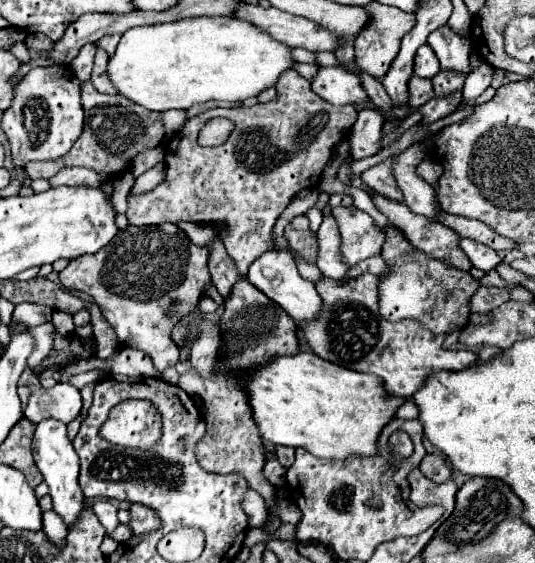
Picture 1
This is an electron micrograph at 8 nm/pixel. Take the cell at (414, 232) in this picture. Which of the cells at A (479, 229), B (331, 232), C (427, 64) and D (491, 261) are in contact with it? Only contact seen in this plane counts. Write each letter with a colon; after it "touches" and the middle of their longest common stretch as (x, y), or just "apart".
A: touches (451, 228)
B: apart
C: apart
D: touches (465, 253)

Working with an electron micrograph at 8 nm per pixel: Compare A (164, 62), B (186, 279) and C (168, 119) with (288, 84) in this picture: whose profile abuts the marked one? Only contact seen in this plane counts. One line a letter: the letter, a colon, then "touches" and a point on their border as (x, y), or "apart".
A: touches (282, 74)
B: touches (152, 225)
C: touches (178, 131)

